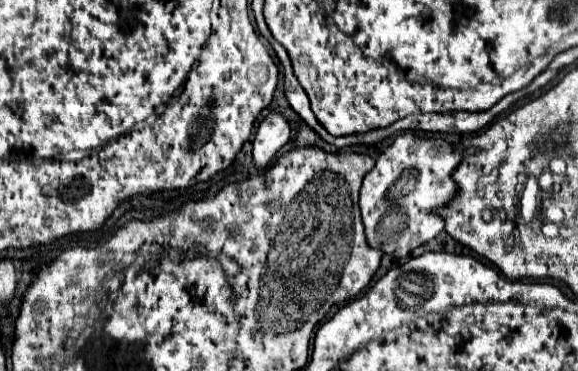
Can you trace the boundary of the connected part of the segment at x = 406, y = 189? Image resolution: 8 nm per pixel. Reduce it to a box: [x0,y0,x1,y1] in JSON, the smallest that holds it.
[359,133,463,257]

